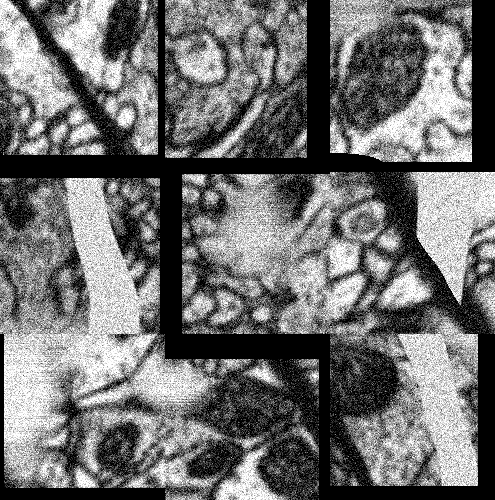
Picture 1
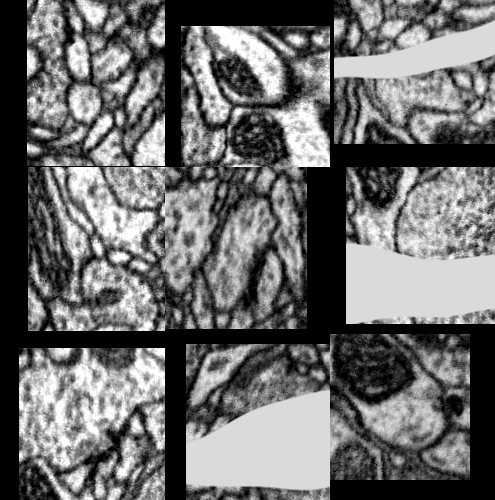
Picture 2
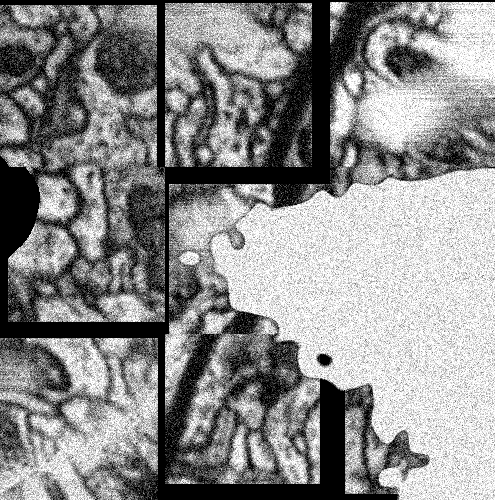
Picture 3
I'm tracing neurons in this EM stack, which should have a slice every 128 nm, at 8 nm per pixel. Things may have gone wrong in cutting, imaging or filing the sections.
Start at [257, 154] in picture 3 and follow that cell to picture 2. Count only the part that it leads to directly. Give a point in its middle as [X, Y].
[200, 306]

